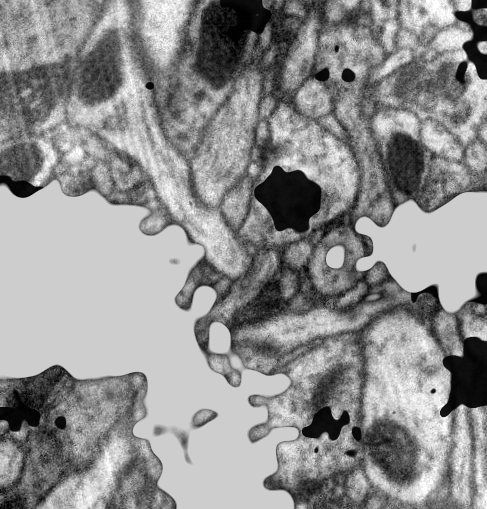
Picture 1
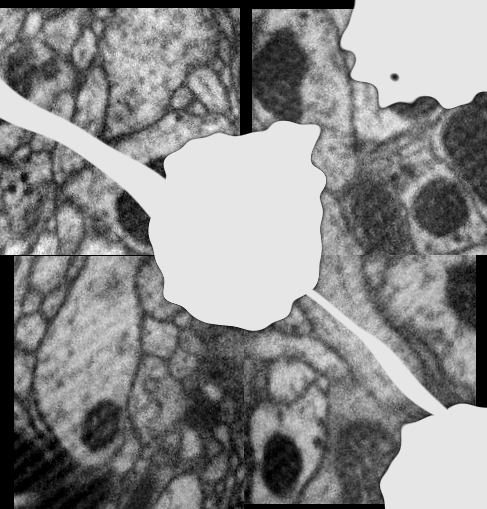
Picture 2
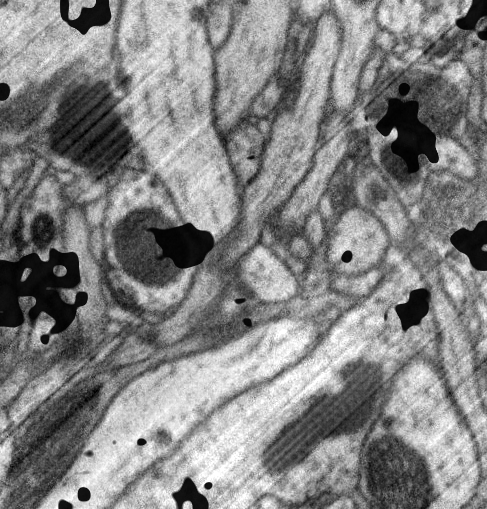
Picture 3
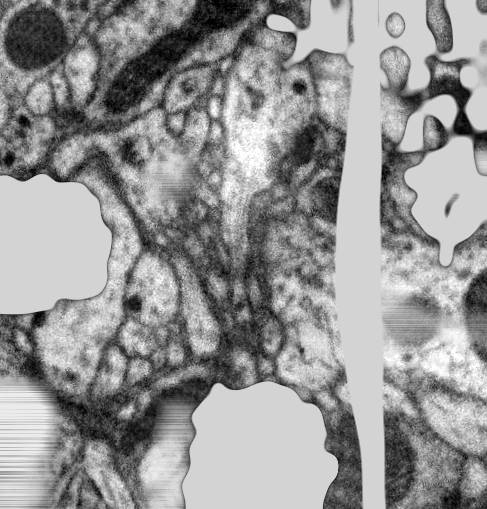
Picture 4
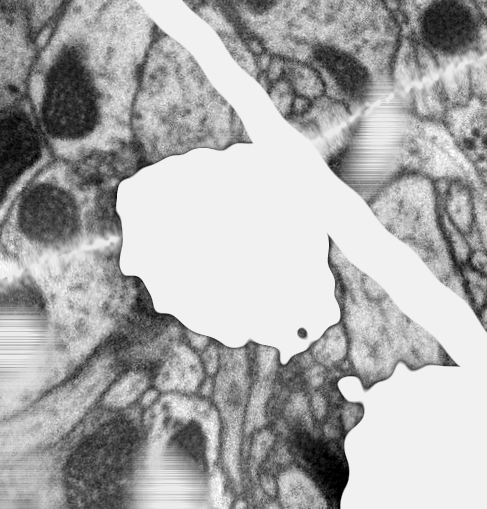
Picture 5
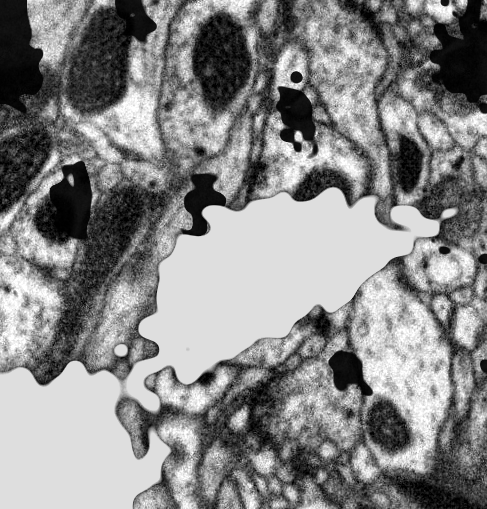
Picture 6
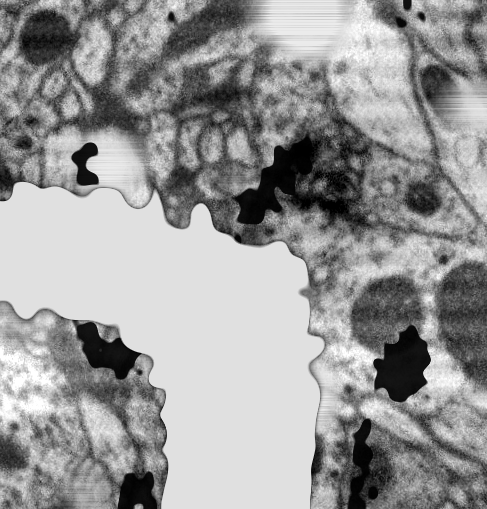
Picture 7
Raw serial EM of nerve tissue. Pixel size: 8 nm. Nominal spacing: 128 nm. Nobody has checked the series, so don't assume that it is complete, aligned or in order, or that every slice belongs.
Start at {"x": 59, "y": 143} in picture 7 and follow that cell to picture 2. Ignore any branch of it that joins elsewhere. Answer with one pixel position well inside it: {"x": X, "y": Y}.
{"x": 51, "y": 267}

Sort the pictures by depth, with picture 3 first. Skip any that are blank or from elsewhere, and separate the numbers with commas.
3, 1, 6, 2, 5, 4, 7

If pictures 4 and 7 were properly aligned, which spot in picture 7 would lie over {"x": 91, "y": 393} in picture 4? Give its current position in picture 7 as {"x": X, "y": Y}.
{"x": 105, "y": 393}

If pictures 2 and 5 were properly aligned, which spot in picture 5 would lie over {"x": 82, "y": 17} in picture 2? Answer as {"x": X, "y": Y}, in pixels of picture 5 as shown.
{"x": 421, "y": 9}

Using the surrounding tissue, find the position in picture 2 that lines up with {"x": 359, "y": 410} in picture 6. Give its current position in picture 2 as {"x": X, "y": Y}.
{"x": 132, "y": 423}

